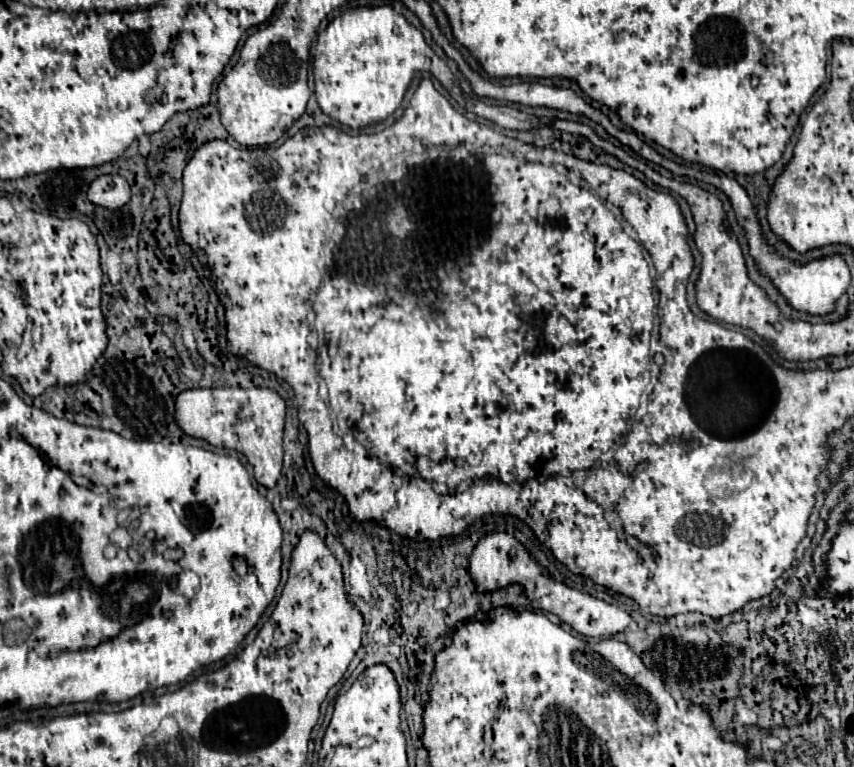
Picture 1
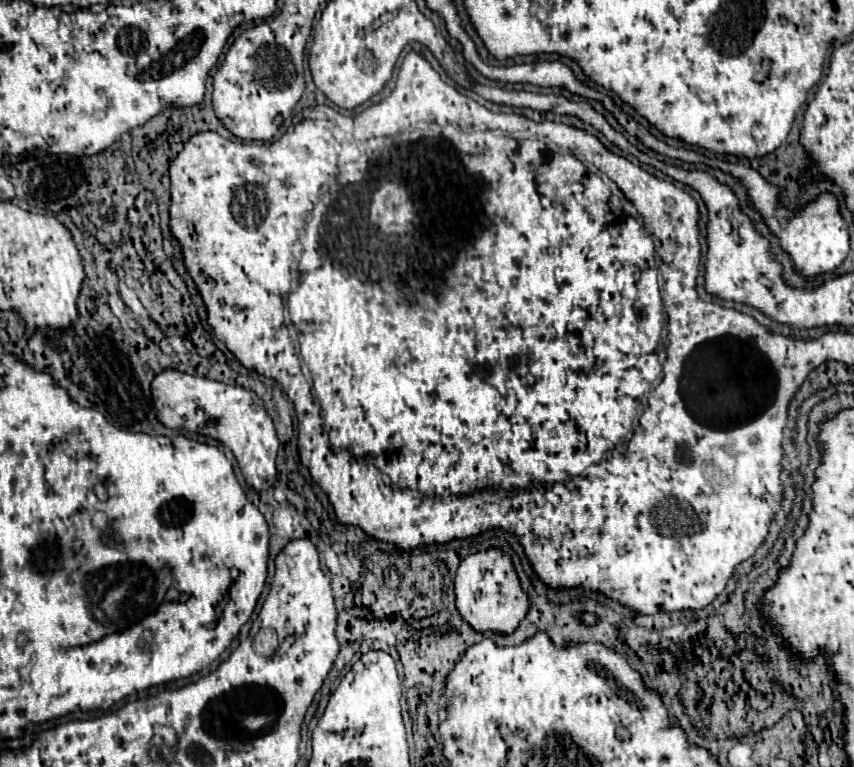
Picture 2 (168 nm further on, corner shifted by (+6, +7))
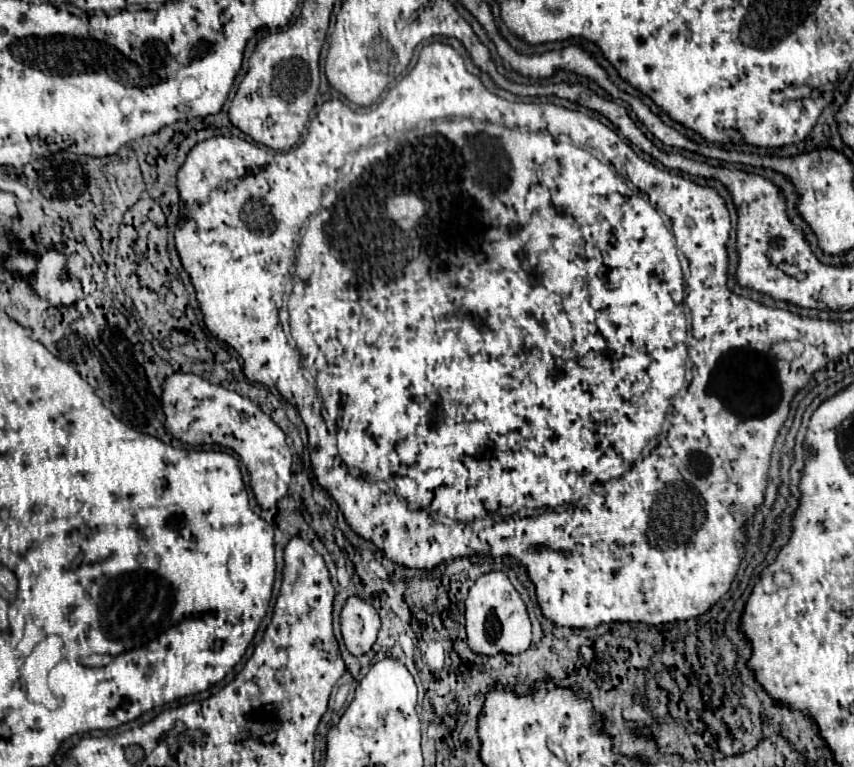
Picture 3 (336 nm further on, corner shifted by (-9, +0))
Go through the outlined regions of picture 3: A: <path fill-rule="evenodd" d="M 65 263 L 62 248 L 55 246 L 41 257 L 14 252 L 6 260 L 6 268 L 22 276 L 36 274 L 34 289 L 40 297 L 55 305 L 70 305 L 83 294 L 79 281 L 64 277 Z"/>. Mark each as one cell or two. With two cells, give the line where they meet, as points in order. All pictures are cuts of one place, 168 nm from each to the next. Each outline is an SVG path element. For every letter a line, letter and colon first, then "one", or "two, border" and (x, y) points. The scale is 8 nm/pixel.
A: one

